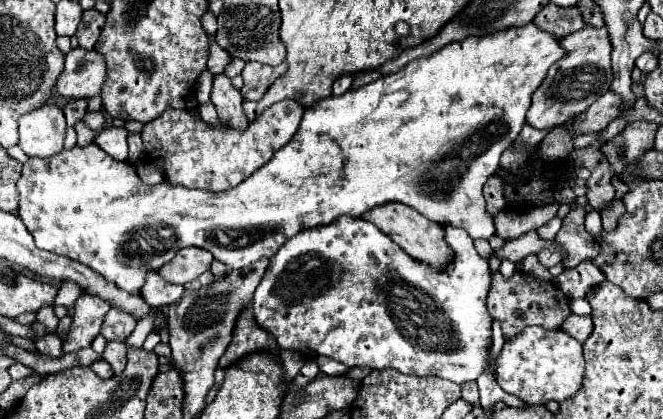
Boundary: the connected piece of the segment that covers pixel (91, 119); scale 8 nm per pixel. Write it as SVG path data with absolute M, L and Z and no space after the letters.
M100 111L86 113L84 115L84 121L86 121L86 127L90 127L92 131L100 131L104 127L104 115Z

